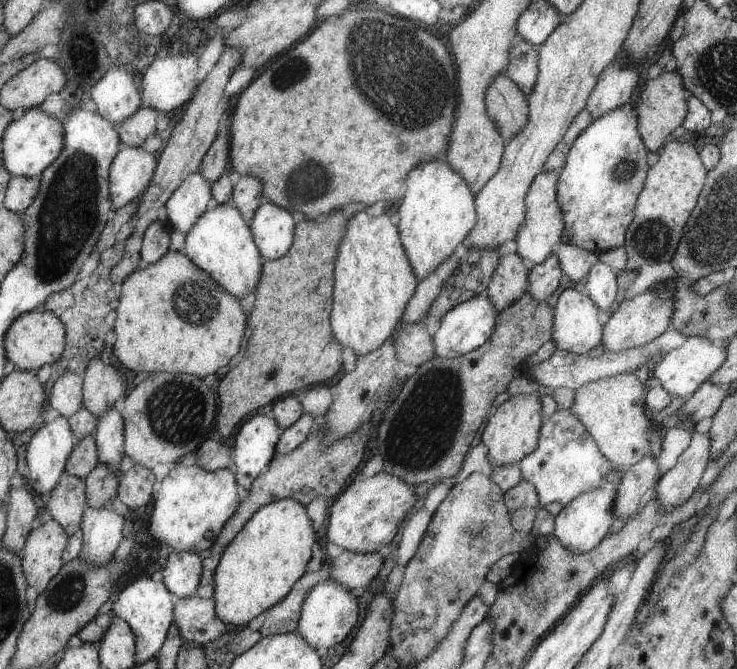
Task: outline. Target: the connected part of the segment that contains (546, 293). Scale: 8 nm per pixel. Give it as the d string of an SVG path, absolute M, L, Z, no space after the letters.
M555 252L552 256L545 258L540 265L529 269L529 292L539 301L546 301L554 290L560 286L560 280L564 276L564 271L559 263L558 255Z

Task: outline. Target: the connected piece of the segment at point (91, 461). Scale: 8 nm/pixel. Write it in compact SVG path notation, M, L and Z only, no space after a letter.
M96 435L82 439L74 448L65 466L65 473L84 482L85 478L100 464L97 455Z

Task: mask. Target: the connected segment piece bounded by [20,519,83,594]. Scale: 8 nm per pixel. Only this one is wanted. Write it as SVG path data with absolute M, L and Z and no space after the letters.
M54 519L44 524L37 524L28 535L26 544L20 554L22 570L29 585L39 592L39 594L49 586L49 582L57 576L67 562L73 561L79 556L83 549L83 532L78 529L71 535L66 534L66 530L61 523Z

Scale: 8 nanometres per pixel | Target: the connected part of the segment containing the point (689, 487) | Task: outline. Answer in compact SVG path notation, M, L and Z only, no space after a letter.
M693 433L688 448L678 457L676 466L665 472L655 484L661 509L672 510L693 495L702 480L702 472L711 460L709 433Z

